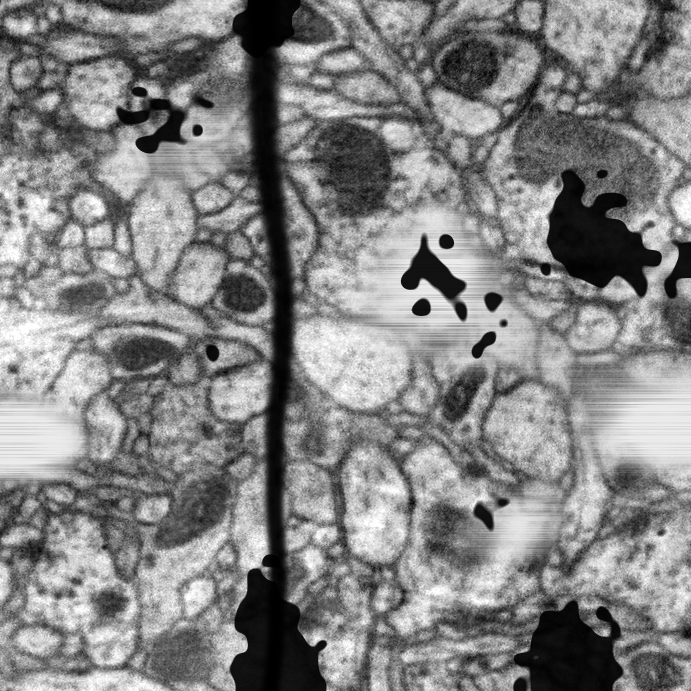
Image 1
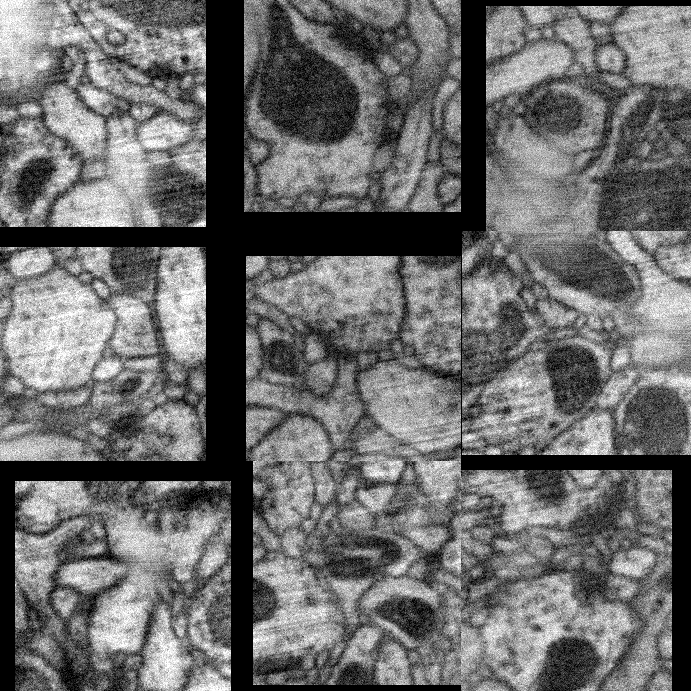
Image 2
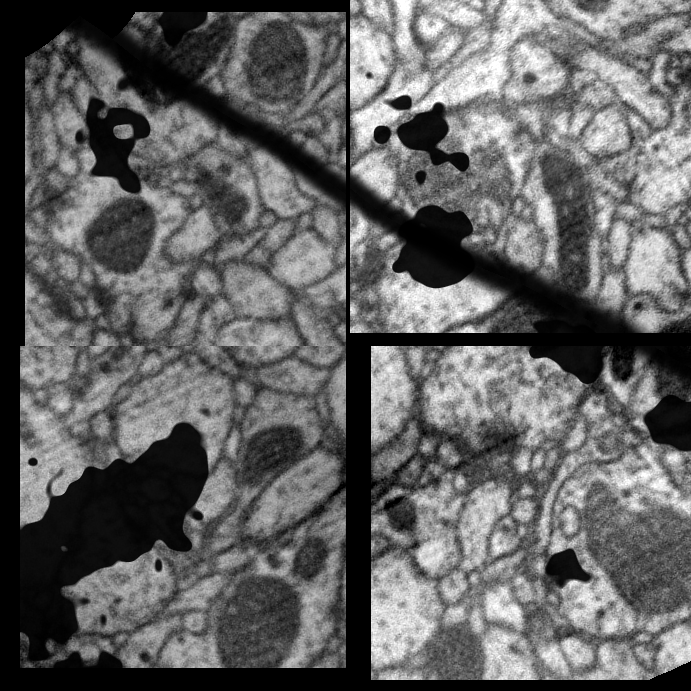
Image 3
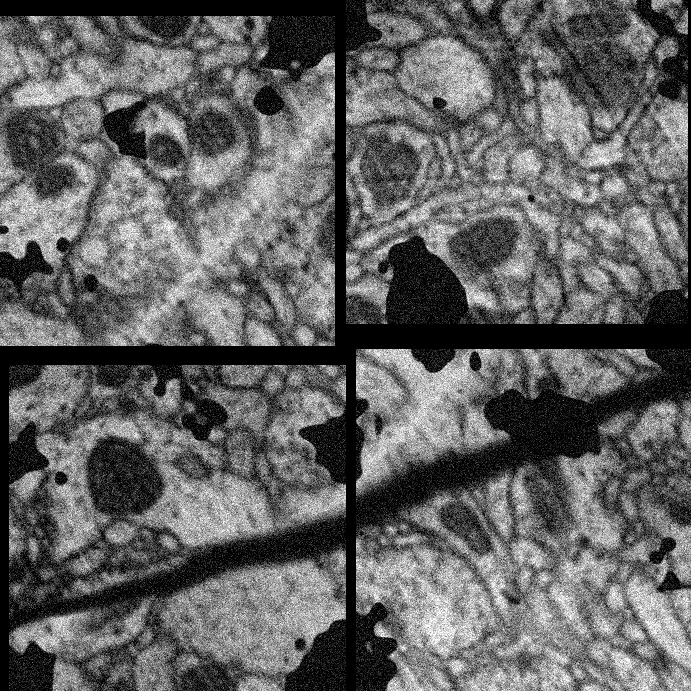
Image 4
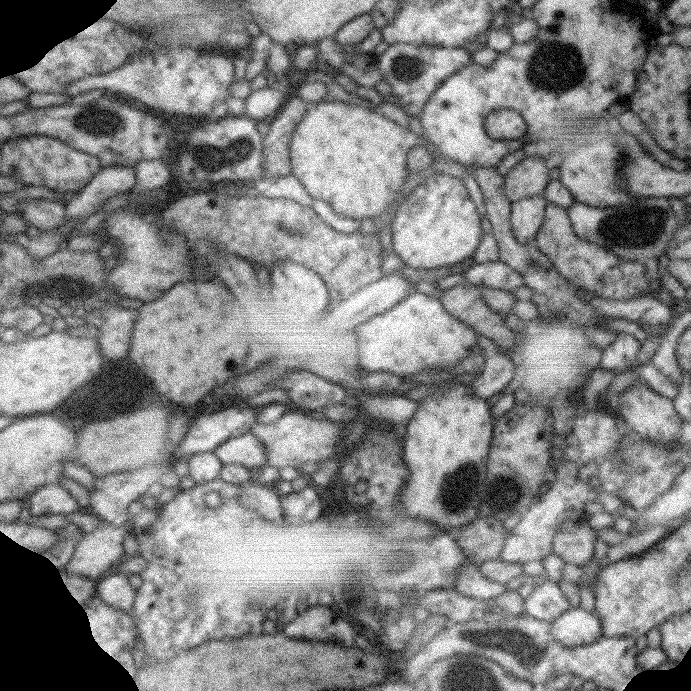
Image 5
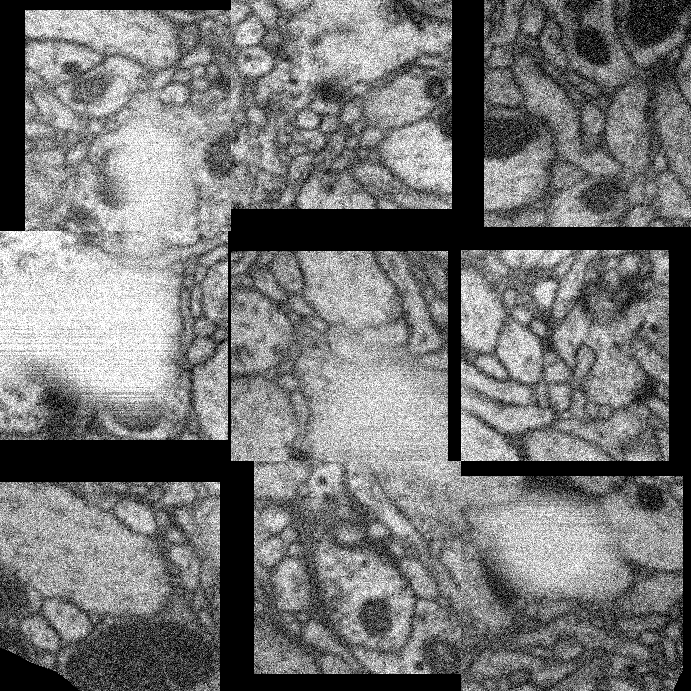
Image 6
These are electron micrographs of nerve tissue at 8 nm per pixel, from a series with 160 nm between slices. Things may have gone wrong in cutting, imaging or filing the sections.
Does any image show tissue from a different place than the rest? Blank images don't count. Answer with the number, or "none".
none

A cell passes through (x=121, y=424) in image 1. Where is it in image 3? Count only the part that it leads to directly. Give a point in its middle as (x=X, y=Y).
(x=198, y=235)

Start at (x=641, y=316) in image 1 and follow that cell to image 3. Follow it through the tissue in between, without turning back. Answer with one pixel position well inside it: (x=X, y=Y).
(x=615, y=663)

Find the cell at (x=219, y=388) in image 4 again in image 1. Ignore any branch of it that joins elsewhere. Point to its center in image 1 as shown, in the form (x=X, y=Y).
(x=226, y=354)

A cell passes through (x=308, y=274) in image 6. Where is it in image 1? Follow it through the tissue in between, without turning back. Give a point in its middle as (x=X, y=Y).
(x=363, y=364)

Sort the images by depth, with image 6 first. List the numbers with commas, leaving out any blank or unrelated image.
6, 5, 4, 3, 2, 1

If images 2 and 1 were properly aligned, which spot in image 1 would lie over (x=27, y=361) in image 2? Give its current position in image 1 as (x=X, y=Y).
(x=251, y=534)

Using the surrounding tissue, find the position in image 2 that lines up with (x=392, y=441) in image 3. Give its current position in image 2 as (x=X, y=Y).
(x=450, y=403)

